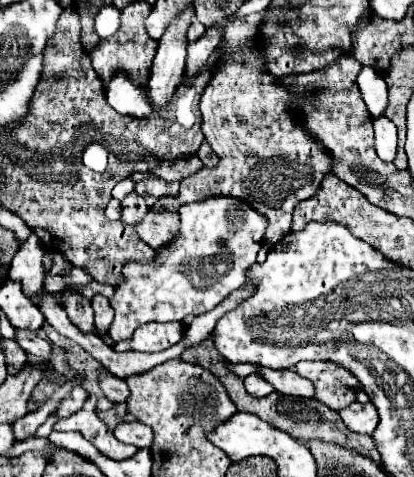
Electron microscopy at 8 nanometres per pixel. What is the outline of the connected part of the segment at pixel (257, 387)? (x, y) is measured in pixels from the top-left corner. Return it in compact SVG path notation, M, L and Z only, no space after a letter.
M249 374L243 378L245 390L249 396L267 396L273 392L273 388L259 376L259 374Z

